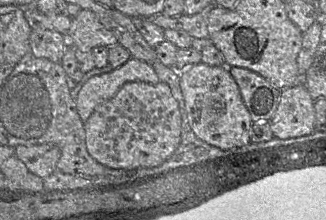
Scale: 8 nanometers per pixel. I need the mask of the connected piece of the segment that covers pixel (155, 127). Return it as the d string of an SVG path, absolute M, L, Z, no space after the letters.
M126 82L110 99L100 103L85 121L86 146L99 163L114 169L155 167L164 162L181 141L178 102L163 82Z

